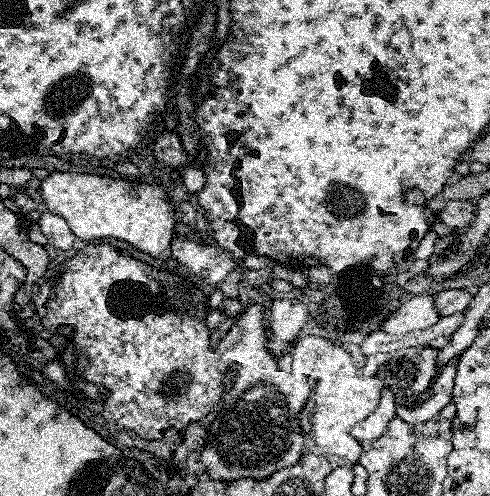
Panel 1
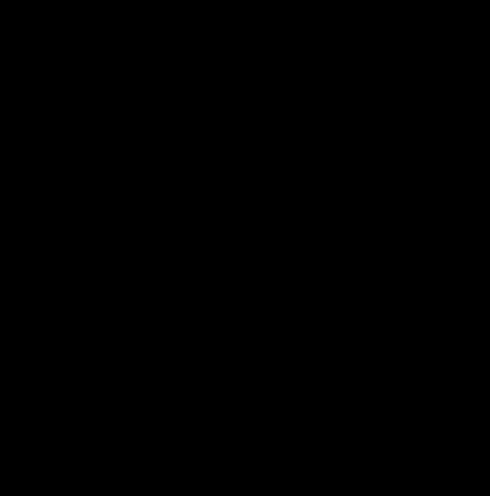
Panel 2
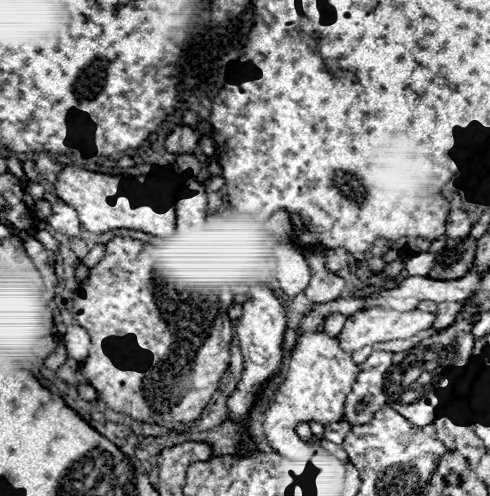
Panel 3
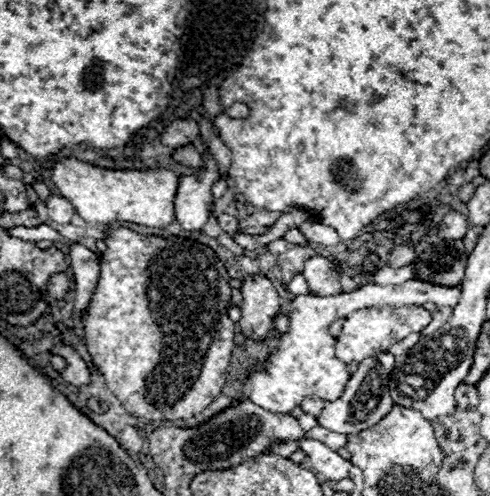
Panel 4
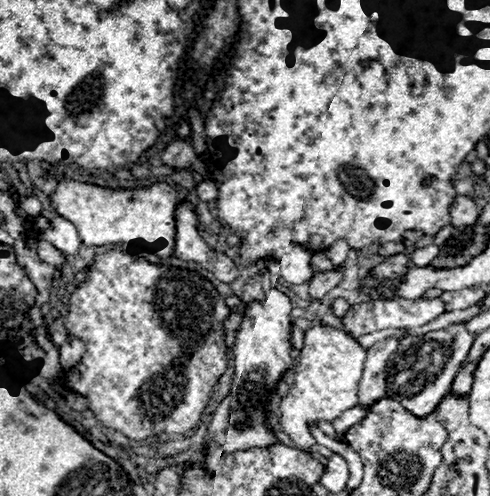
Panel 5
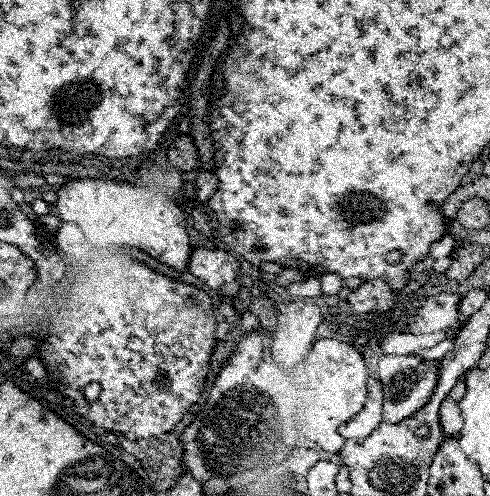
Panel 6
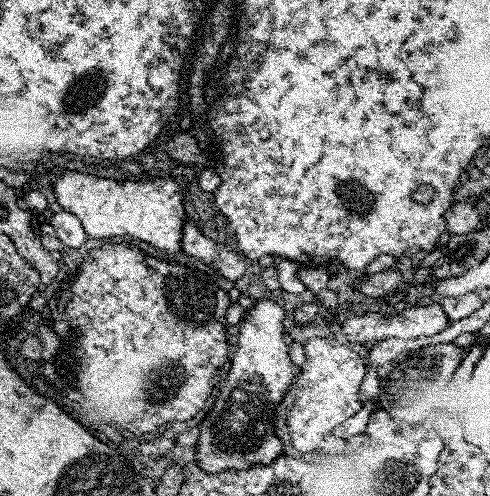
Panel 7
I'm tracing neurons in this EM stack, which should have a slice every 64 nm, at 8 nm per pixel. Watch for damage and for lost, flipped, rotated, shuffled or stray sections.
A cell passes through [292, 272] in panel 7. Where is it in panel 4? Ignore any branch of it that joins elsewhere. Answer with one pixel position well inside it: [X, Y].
[298, 287]

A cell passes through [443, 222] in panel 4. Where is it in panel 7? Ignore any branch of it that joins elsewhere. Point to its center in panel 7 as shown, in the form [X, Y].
[463, 218]

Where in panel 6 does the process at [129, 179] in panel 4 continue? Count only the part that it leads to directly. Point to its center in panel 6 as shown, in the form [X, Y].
[111, 212]

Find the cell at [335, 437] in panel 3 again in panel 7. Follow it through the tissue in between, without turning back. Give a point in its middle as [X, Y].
[358, 424]

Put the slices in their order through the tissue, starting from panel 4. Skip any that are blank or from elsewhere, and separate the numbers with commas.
4, 3, 5, 7, 1, 6

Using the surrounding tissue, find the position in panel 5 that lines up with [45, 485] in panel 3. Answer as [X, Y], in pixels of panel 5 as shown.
[41, 495]

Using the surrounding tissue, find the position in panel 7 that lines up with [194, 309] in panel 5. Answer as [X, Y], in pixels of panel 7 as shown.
[198, 299]

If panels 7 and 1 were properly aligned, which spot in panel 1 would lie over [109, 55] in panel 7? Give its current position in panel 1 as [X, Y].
[95, 53]

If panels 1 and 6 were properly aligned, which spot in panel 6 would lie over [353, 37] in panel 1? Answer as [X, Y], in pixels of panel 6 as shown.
[367, 39]

